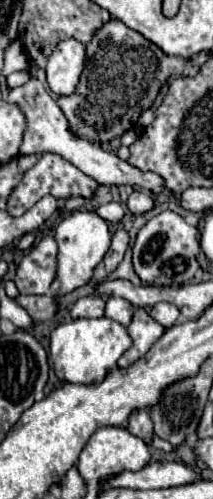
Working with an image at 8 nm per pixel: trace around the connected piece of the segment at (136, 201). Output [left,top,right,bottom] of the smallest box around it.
[127,189,155,215]

